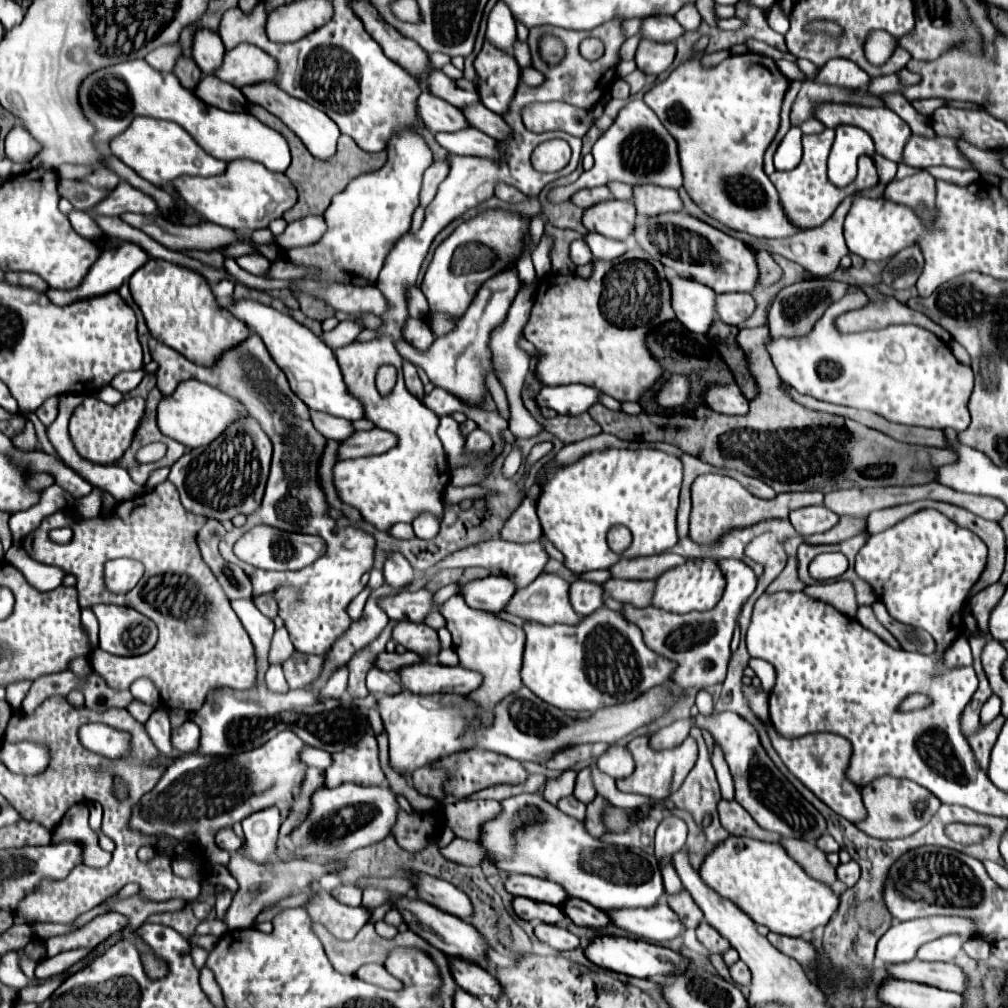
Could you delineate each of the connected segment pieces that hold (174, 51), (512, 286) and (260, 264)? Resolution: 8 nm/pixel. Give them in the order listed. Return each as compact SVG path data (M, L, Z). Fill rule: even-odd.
M175 42L175 44L163 44L159 48L155 48L153 52L149 52L145 56L145 60L159 72L173 72L175 68L175 62L183 56L183 50L181 50L181 44Z
M515 268L499 274L497 278L487 280L477 292L467 312L461 316L459 326L451 334L437 338L429 350L415 350L415 346L407 342L399 342L397 344L399 354L411 364L415 364L417 368L423 368L435 386L449 390L451 394L459 396L467 404L481 402L483 394L487 392L485 372L493 370L491 352L489 352L489 334L495 326L499 326L499 322L503 322L503 316L507 316L507 310L519 288L521 288L521 282L517 278Z
M261 254L239 256L239 258L237 258L237 264L239 264L243 270L247 270L247 272L251 272L251 274L255 274L255 276L271 278L271 276L269 276L269 270L271 270L271 262L269 262L265 256L261 256Z

